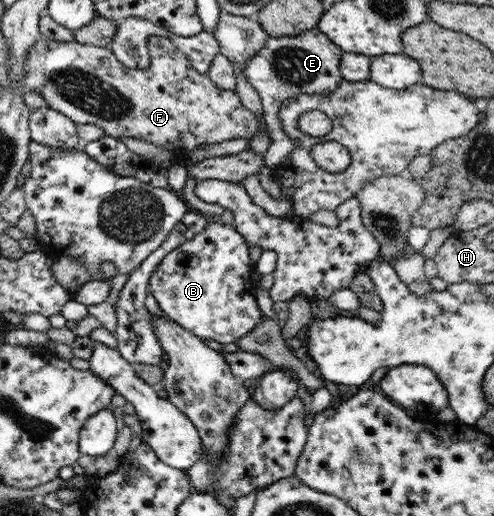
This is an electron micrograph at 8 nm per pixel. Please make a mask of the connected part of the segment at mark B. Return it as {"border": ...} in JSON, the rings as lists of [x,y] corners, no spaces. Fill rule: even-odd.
{"border":[[[210,219],[202,232],[184,241],[162,259],[150,275],[147,289],[164,314],[182,328],[202,339],[216,340],[223,345],[236,343],[259,326],[263,319],[263,312],[257,305],[258,286],[254,284],[254,263],[250,263],[248,248],[246,239],[233,226],[223,225],[218,219]]]}

